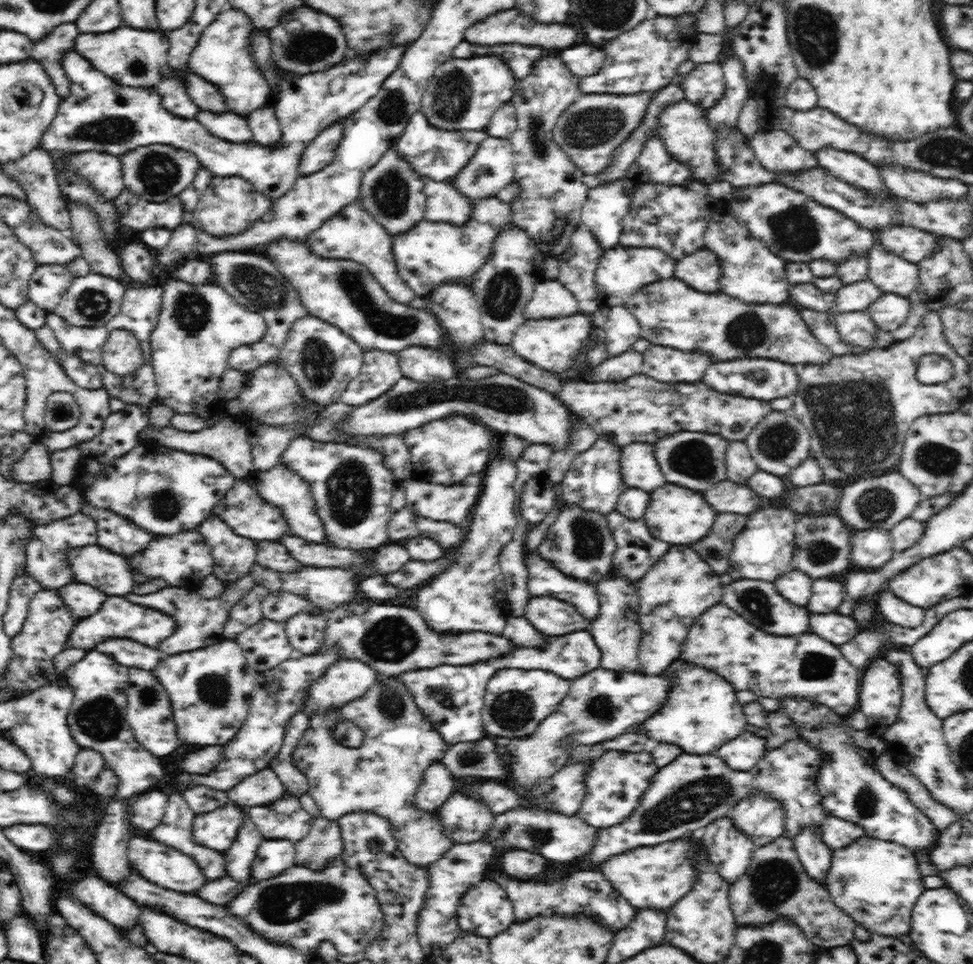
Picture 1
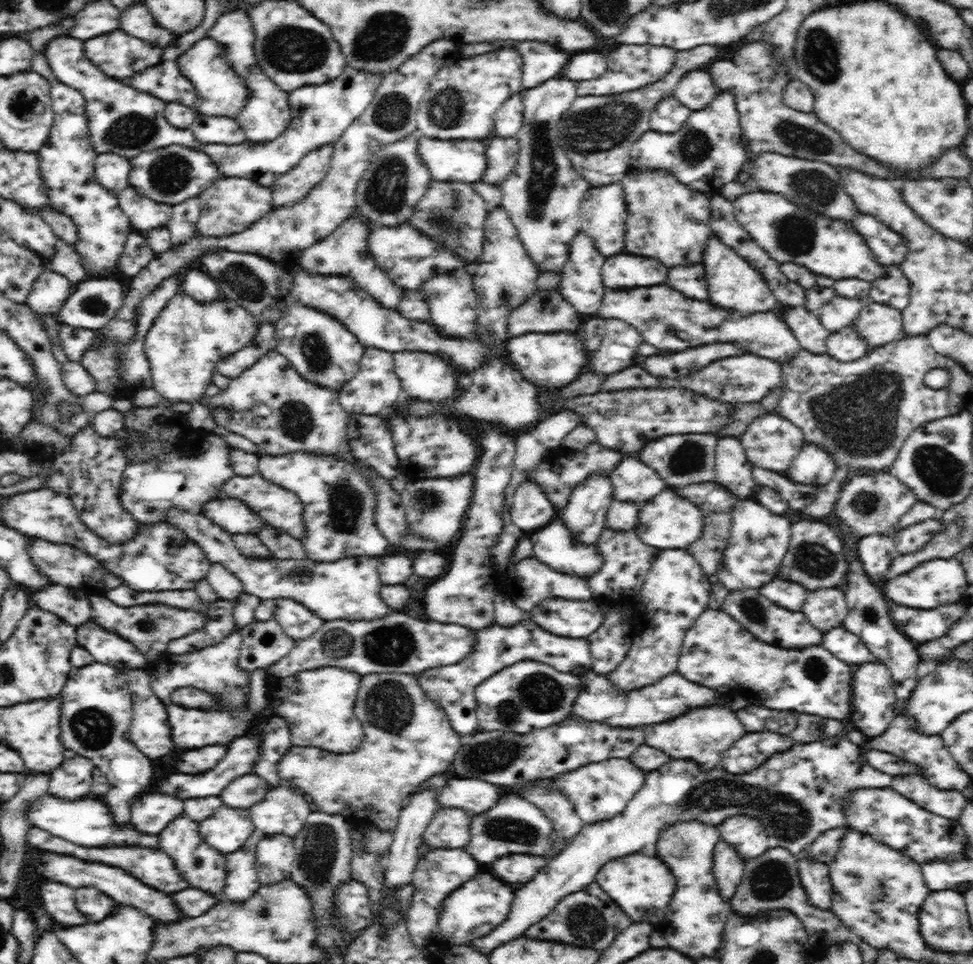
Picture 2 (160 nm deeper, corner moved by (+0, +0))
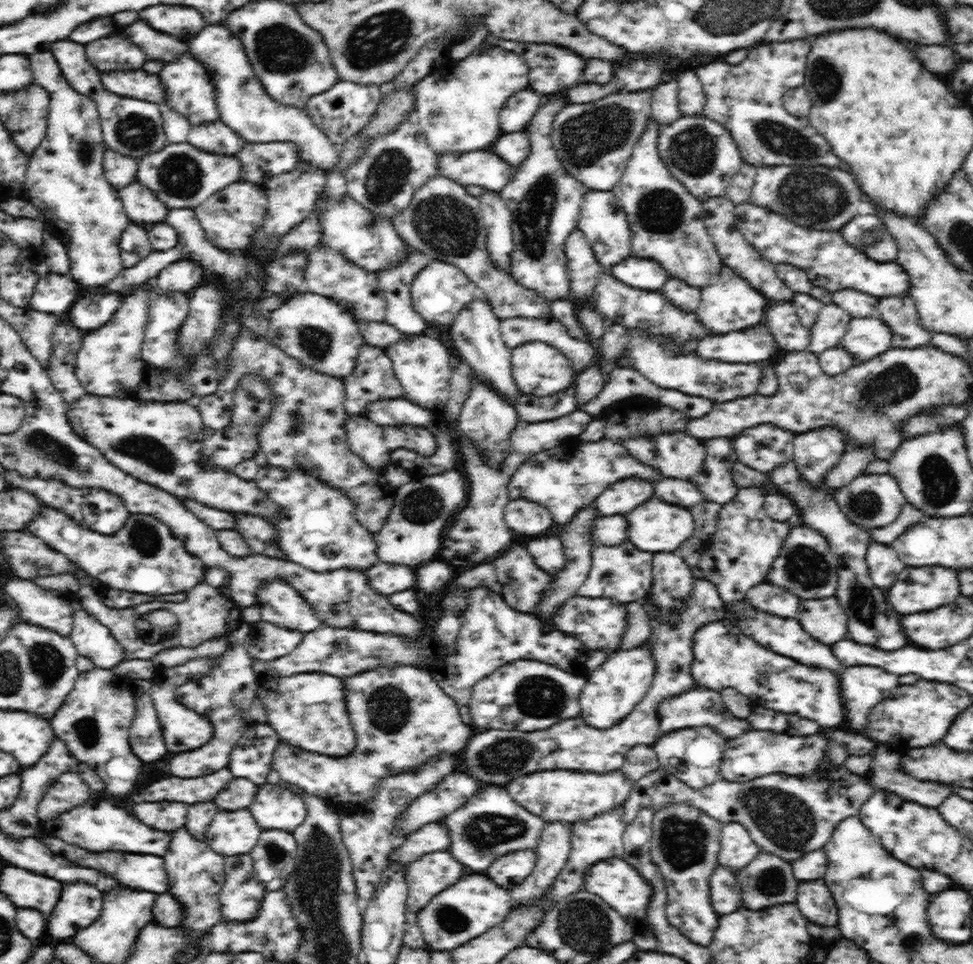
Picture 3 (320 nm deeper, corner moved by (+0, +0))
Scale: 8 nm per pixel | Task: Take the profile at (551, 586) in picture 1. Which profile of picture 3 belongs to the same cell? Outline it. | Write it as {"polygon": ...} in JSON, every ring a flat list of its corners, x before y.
{"polygon":[[512,546,494,559,494,569,503,599,513,608,531,614,546,597,554,576,540,569,524,546]]}

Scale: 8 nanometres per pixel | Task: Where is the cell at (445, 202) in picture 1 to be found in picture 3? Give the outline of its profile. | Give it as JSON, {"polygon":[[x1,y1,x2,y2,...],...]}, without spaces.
{"polygon":[[443,175,435,177,416,190,411,204,406,209,389,220,400,238,403,238,415,253,430,254,436,261,447,262,463,270,470,281,476,283,481,296,489,301,500,321,528,318,552,322,555,319,548,302,535,290,522,286,510,272,504,273,494,267,487,251,487,230,482,210,479,210,478,197,468,194,462,185]]}

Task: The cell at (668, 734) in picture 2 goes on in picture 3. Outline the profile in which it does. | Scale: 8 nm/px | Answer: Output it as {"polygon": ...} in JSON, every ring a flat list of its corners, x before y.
{"polygon":[[688,727,663,734,653,744,653,749,658,757,659,768,675,775,680,782,685,782,694,790,700,790,720,778,720,767,723,752,728,742,723,736,718,736,718,731,710,727]]}

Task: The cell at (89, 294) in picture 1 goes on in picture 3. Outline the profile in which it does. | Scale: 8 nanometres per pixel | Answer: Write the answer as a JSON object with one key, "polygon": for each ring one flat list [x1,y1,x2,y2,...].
{"polygon":[[112,291,93,297,81,296,68,311,70,322,83,332,100,329,112,320,122,301,121,294]]}

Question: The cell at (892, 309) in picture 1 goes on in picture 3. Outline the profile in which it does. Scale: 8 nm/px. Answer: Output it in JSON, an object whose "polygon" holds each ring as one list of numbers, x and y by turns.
{"polygon":[[874,315,851,319,839,346,850,353,856,362,863,363,892,348,891,342,891,328]]}

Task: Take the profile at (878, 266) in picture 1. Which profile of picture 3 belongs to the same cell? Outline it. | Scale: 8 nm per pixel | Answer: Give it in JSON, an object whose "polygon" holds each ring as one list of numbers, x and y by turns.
{"polygon":[[884,297,876,305,876,315,892,331,892,348,921,347,931,344,933,333,918,321,915,301,910,297]]}

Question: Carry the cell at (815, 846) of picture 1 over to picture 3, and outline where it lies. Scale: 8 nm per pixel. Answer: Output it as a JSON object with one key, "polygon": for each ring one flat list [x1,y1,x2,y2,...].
{"polygon":[[824,879,800,883,795,903,808,922,822,927,838,926,837,906]]}

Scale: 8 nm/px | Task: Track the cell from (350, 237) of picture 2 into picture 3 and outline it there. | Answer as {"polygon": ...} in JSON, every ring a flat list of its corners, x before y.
{"polygon":[[316,247,312,250,305,270,305,282,306,292,320,294,341,304,353,316,355,323,385,322,387,301,379,289,378,274,356,266,338,251,333,251,330,247]]}

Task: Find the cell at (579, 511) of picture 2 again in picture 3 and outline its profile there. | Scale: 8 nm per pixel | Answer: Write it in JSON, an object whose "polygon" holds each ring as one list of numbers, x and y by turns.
{"polygon":[[594,503,589,504,588,507,581,508,577,511,577,514,573,516,573,519,565,525,558,526,558,530,561,530,562,538,560,539,562,545,564,546,564,553,567,559,567,563,560,569,560,572,556,572,554,575,554,582,556,586,552,586,552,590,546,592,546,597,542,600,546,602,539,601,538,608,534,608,531,614,534,615,540,621,547,621,554,611,557,610,556,606,560,606,560,602,568,600,578,594,581,585,586,582,589,575,589,570,591,569,591,551,593,548,591,539,591,529,594,525,594,521,598,517,598,511,594,507]]}

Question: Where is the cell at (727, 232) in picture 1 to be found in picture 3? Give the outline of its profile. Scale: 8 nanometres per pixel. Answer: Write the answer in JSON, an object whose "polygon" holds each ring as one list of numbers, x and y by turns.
{"polygon":[[724,265,713,282,701,290,701,301,694,312,698,315,699,323,703,324,711,335,725,335,761,324,767,312,766,306,768,300,762,293,730,267]]}

